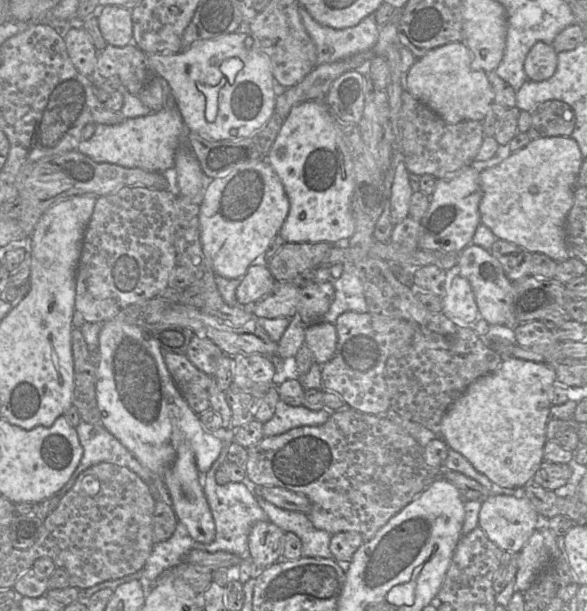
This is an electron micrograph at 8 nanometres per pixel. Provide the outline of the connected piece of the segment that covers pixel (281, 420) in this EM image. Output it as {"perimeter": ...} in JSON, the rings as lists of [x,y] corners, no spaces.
{"perimeter":[[[279,400],[273,417],[263,423],[264,437],[283,434],[300,426],[317,426],[324,424],[334,411],[323,408],[312,411],[302,406],[290,406]]]}

